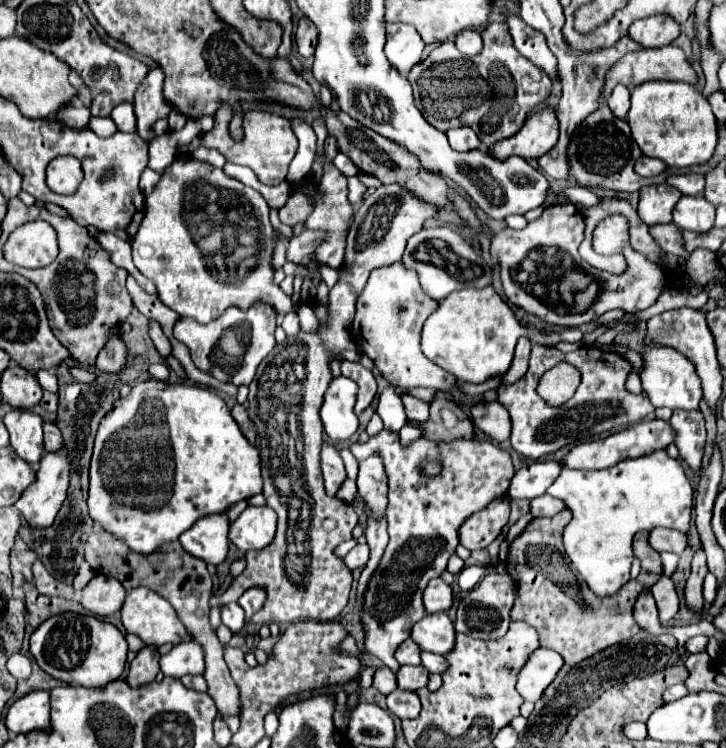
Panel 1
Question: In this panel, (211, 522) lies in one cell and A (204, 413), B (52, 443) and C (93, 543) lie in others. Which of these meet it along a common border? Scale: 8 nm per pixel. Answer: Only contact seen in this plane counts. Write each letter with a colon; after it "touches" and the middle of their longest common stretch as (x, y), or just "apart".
A: touches (198, 519)
B: apart
C: touches (190, 553)

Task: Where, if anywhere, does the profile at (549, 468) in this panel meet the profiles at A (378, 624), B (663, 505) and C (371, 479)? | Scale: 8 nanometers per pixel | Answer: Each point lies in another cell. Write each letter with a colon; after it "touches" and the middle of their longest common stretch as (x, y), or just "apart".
A: touches (510, 482)
B: touches (553, 480)
C: apart

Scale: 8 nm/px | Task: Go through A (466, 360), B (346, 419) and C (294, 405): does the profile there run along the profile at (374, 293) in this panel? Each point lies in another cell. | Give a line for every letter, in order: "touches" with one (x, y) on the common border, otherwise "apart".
A: touches (426, 355)
B: apart
C: touches (360, 295)

